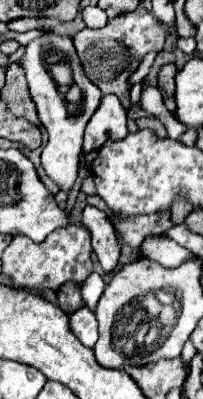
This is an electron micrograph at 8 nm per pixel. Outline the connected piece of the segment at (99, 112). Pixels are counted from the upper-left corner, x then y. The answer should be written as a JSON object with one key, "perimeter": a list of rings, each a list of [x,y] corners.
{"perimeter":[[[103,94],[101,104],[97,106],[95,114],[91,116],[87,128],[85,128],[85,142],[83,142],[83,152],[81,152],[81,168],[79,168],[79,180],[75,184],[75,192],[68,196],[65,210],[70,212],[73,208],[81,180],[89,174],[89,168],[83,164],[83,156],[87,152],[97,150],[105,140],[119,140],[127,136],[127,110],[121,106],[119,98],[115,94]]]}

